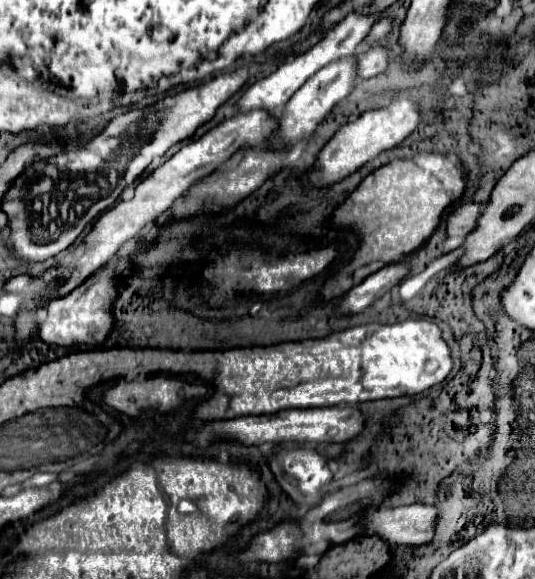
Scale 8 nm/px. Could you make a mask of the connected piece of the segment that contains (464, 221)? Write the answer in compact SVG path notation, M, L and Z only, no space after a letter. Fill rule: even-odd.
M467 202L467 204L459 206L449 216L447 234L449 236L467 236L471 230L475 230L475 224L479 222L483 208L485 208L485 204L481 204L481 202Z

